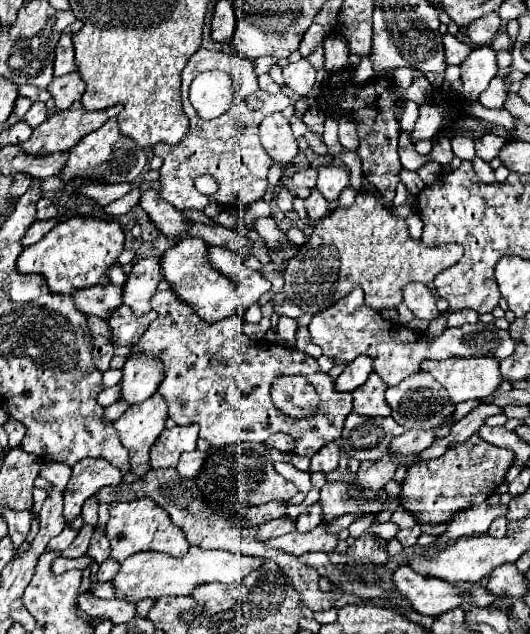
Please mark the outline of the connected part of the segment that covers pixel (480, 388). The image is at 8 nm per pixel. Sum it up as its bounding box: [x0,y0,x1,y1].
[421,358,501,404]

